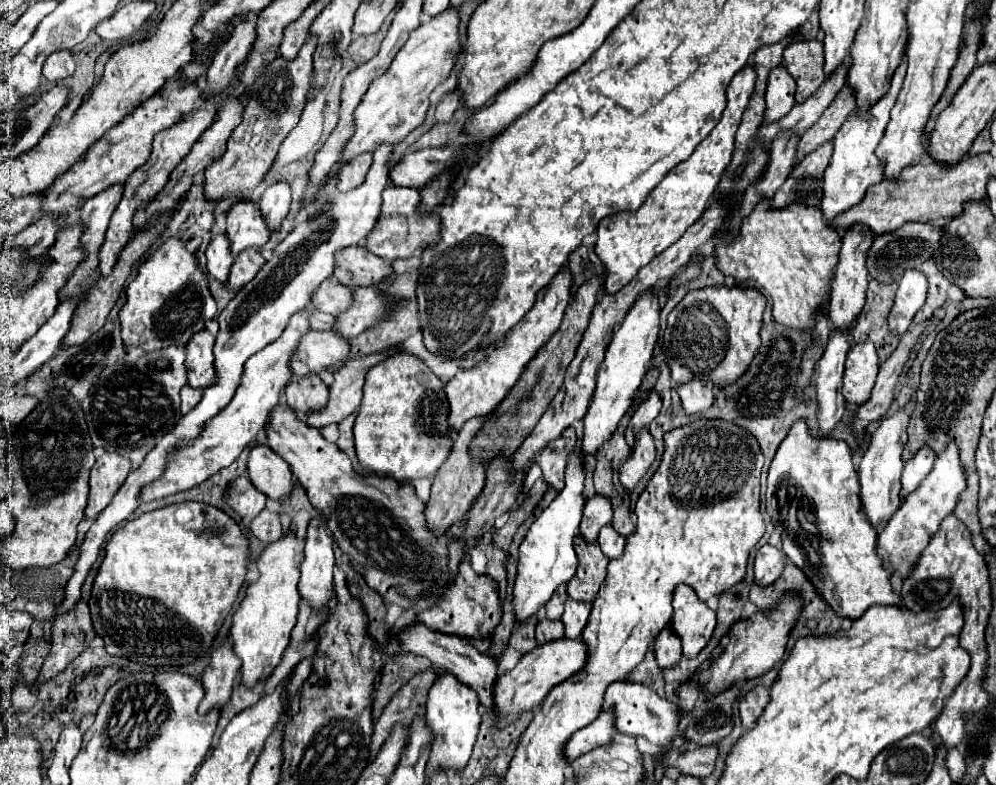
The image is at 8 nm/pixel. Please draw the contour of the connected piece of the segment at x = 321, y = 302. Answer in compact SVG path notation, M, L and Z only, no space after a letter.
M324 281L320 285L320 291L316 291L312 295L312 303L322 313L340 315L340 313L348 311L348 307L352 305L352 289L346 285L340 285L340 283Z

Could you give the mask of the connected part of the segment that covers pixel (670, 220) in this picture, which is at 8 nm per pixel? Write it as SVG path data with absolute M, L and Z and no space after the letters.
M746 65L740 73L734 75L726 95L728 107L724 109L724 117L716 125L716 129L696 147L696 151L682 163L678 163L648 195L644 205L636 211L618 211L608 219L602 219L598 225L598 241L596 253L606 265L606 293L616 293L624 285L628 285L638 271L648 265L656 255L660 255L666 247L676 243L690 225L694 225L704 209L708 207L716 185L720 183L726 167L732 161L736 131L742 121L742 113L748 107L750 95L756 85L756 69Z

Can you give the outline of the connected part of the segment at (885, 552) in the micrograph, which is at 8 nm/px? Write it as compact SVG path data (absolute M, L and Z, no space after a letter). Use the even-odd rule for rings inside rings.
M950 443L946 447L946 451L940 453L938 457L934 457L934 453L928 447L920 449L904 465L902 489L906 493L910 493L910 495L904 499L904 503L900 505L900 509L888 521L888 525L884 527L884 531L878 535L876 549L878 549L878 555L882 559L884 569L890 575L898 573L900 579L904 581L914 571L914 567L916 567L916 563L918 563L924 547L928 545L932 533L936 533L940 529L942 521L956 509L958 497L966 489L966 475L964 475L962 467L960 467L956 445ZM932 463L934 463L934 469L932 469ZM928 471L930 471L930 475L928 475Z

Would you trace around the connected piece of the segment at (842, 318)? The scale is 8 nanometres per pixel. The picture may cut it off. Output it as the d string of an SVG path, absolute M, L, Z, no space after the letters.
M862 223L852 225L850 229L846 229L844 237L842 237L842 249L840 249L840 259L836 265L836 273L832 279L832 293L830 293L830 305L828 305L828 315L832 321L834 329L844 329L844 327L852 327L852 323L856 321L856 315L860 313L864 299L866 299L866 289L868 289L868 269L866 269L866 257L868 257L868 249L874 243L874 235L868 227L864 227Z

